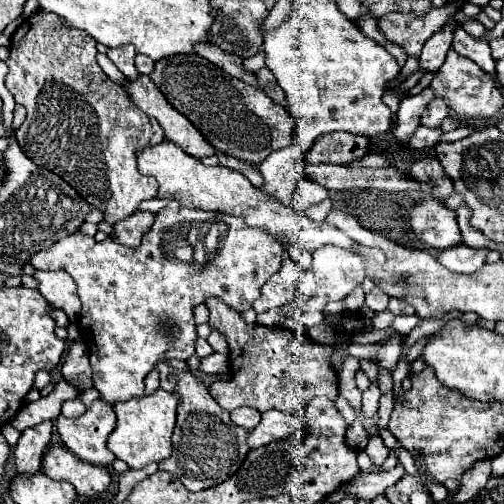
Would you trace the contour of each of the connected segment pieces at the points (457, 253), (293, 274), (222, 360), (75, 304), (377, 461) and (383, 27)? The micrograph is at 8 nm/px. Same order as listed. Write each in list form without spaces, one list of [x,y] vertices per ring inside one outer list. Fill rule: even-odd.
[[[458,245],[458,247],[442,251],[438,255],[438,261],[450,271],[474,273],[482,269],[482,265],[486,263],[486,253],[488,253],[486,249],[472,249],[468,245]]]
[[[286,255],[282,259],[280,271],[274,273],[262,285],[262,295],[254,301],[252,309],[256,313],[264,313],[268,309],[276,309],[276,307],[282,307],[282,305],[294,301],[294,297],[298,295],[298,281],[300,281],[302,271],[304,269],[290,255]]]
[[[212,353],[208,359],[202,359],[200,371],[204,371],[204,373],[228,373],[228,371],[230,371],[228,355]]]
[[[36,271],[34,277],[38,279],[40,283],[38,291],[46,297],[46,301],[56,309],[66,311],[70,321],[76,323],[78,313],[80,313],[80,301],[78,301],[74,279],[62,271],[54,271],[54,273]]]
[[[380,437],[370,438],[364,451],[366,451],[366,453],[372,457],[372,461],[374,461],[374,465],[372,465],[372,469],[370,469],[370,471],[378,471],[378,469],[382,467],[384,459],[386,459],[386,457],[388,457],[388,453],[390,453],[390,449],[382,443],[382,439],[380,439]]]
[[[432,7],[424,15],[414,13],[388,13],[378,19],[380,31],[386,35],[388,41],[394,41],[406,49],[408,55],[418,57],[422,51],[424,41],[434,35],[454,13],[454,7]]]

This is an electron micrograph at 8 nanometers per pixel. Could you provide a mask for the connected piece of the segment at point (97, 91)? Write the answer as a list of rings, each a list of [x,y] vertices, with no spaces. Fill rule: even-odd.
[[[38,9],[30,15],[24,25],[16,29],[10,43],[10,57],[6,65],[10,67],[6,75],[6,87],[14,95],[16,103],[22,103],[28,111],[26,121],[16,129],[16,139],[26,157],[30,157],[38,167],[50,169],[70,183],[92,207],[104,211],[104,221],[114,225],[116,221],[132,215],[138,203],[156,197],[154,177],[144,177],[136,169],[136,153],[140,149],[158,145],[164,139],[162,127],[142,113],[126,93],[124,87],[112,83],[108,75],[96,63],[96,41],[86,31],[70,29],[62,23],[56,13]]]

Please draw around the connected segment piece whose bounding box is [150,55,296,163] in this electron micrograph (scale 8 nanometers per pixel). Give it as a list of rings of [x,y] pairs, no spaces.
[[[174,55],[160,59],[154,73],[150,73],[150,79],[168,103],[190,119],[192,125],[198,127],[198,131],[224,155],[248,163],[260,163],[272,151],[286,147],[294,137],[296,121],[288,109],[274,103],[262,89],[230,77],[226,71],[198,55]]]

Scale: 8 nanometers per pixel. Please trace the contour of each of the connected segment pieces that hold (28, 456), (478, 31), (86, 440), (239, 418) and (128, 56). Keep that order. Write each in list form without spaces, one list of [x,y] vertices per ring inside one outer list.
[[[44,421],[40,425],[28,427],[22,431],[22,437],[14,449],[14,469],[18,473],[38,473],[42,453],[46,451],[52,437],[52,421]]]
[[[472,19],[464,21],[464,23],[462,23],[462,29],[464,29],[466,33],[476,38],[483,37],[487,31],[487,29],[478,20],[472,20]]]
[[[96,399],[94,405],[78,419],[66,419],[64,415],[56,419],[62,443],[82,461],[102,467],[112,465],[116,459],[106,445],[108,435],[114,431],[114,425],[116,415],[112,407],[100,399]]]
[[[234,409],[230,411],[230,417],[236,425],[246,427],[246,429],[252,429],[260,421],[260,413],[256,409]]]
[[[124,45],[124,47],[118,47],[118,49],[108,49],[108,57],[126,75],[128,81],[138,79],[138,71],[134,67],[134,55],[136,55],[134,45]]]

